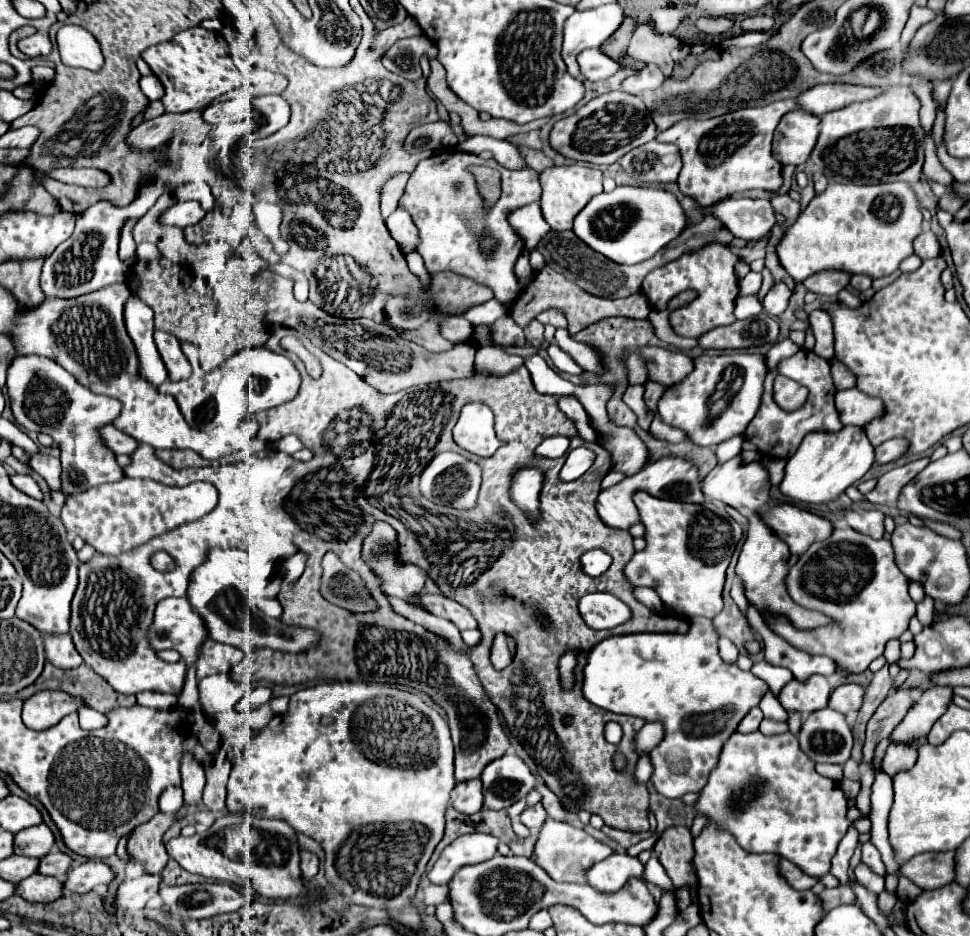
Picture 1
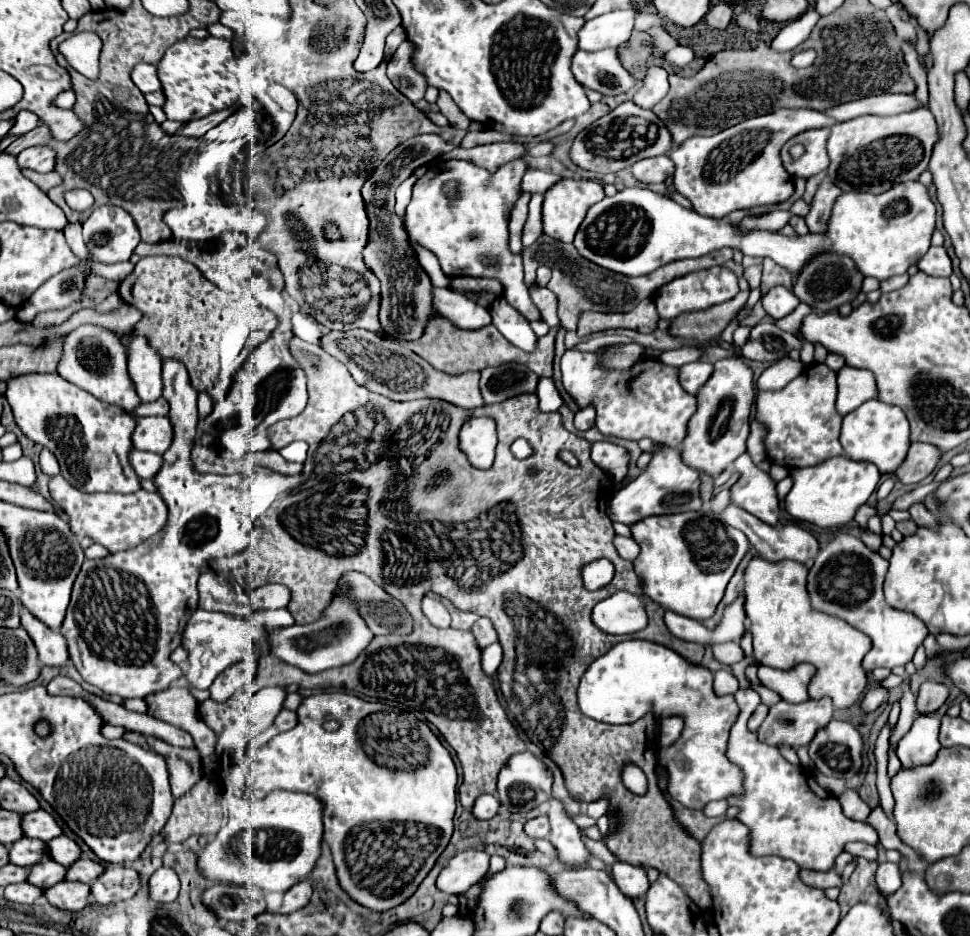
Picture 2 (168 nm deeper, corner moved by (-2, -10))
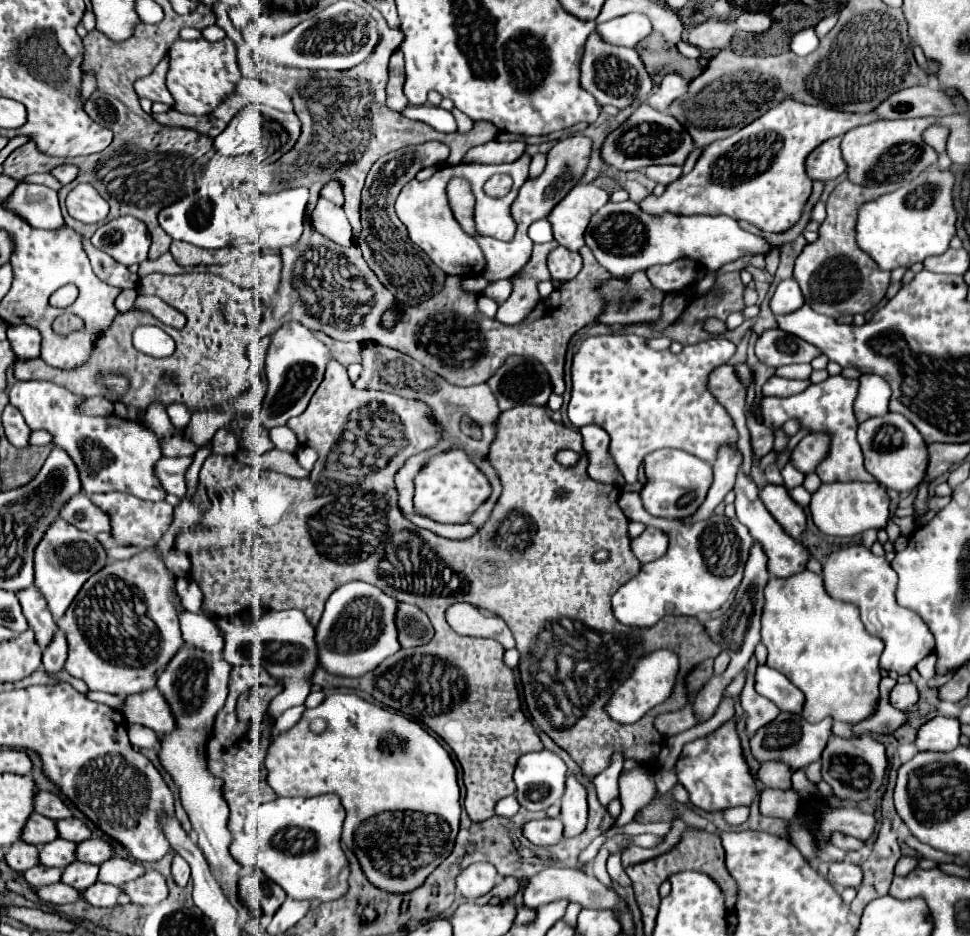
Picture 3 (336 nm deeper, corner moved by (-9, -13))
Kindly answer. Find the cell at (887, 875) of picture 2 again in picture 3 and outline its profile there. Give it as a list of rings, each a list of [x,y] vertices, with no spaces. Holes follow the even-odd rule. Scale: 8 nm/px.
[[[902,857],[896,865],[896,875],[908,875],[912,869],[918,867],[918,857]]]

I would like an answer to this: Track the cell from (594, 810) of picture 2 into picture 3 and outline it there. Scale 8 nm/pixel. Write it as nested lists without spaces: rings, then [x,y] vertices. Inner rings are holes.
[[[616,753],[612,755],[612,763],[610,767],[606,767],[602,773],[598,773],[592,781],[596,785],[598,791],[598,799],[602,805],[608,805],[610,799],[618,797],[618,775],[622,771],[622,763],[624,763],[624,755]]]

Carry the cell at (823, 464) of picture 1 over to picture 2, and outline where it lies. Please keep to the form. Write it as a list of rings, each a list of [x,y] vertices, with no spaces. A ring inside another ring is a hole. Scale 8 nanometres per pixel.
[[[835,456],[825,460],[823,464],[807,468],[791,468],[789,476],[793,478],[793,488],[785,496],[785,510],[795,520],[811,522],[821,528],[837,528],[851,522],[855,510],[867,502],[881,478],[875,466],[851,460],[847,456]]]

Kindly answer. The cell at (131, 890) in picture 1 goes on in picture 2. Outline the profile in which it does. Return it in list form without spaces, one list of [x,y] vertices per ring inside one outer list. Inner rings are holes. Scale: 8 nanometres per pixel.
[[[161,866],[149,880],[149,898],[153,902],[173,902],[179,894],[179,878],[175,870]]]

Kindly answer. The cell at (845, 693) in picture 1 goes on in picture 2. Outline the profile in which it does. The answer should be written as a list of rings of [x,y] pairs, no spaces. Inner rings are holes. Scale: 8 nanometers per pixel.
[[[885,688],[869,690],[869,692],[863,696],[863,700],[861,700],[861,710],[863,710],[863,712],[873,712],[873,710],[877,710],[885,700],[887,700],[887,690],[885,690]]]

